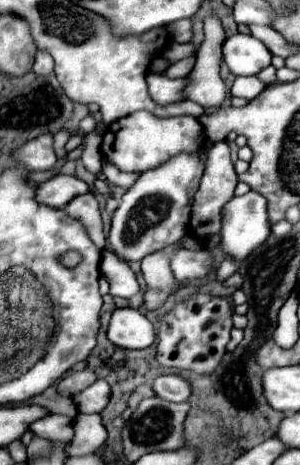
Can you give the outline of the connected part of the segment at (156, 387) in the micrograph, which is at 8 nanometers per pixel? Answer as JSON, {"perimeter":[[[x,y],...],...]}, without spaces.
{"perimeter":[[[178,374],[158,376],[152,382],[152,390],[158,398],[168,400],[168,402],[186,402],[190,396],[190,384]]]}

